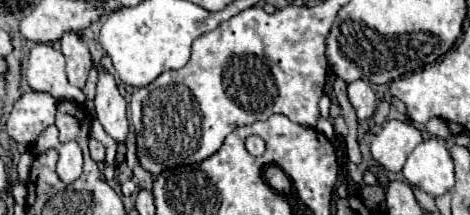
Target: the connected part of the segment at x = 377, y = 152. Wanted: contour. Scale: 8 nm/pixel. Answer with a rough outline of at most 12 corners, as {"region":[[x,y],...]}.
{"region":[[387,120],[371,142],[373,160],[401,172],[423,140],[405,122]]}

